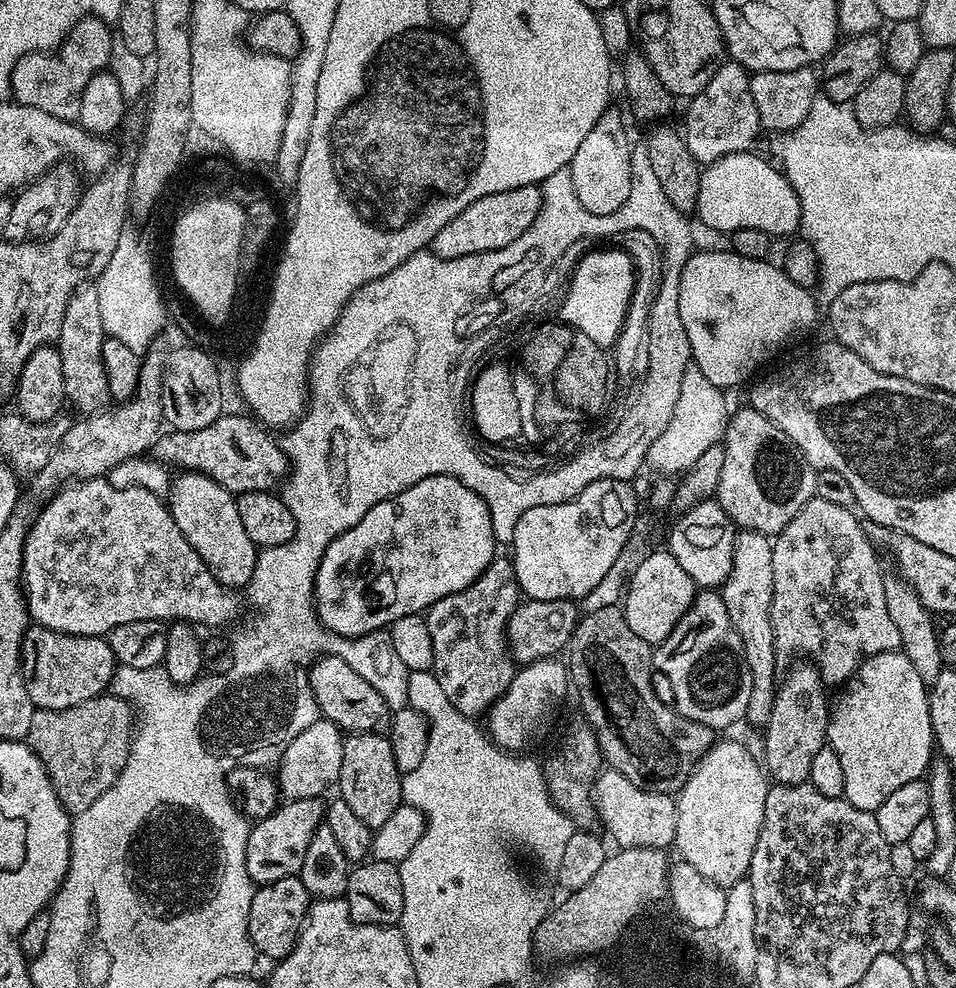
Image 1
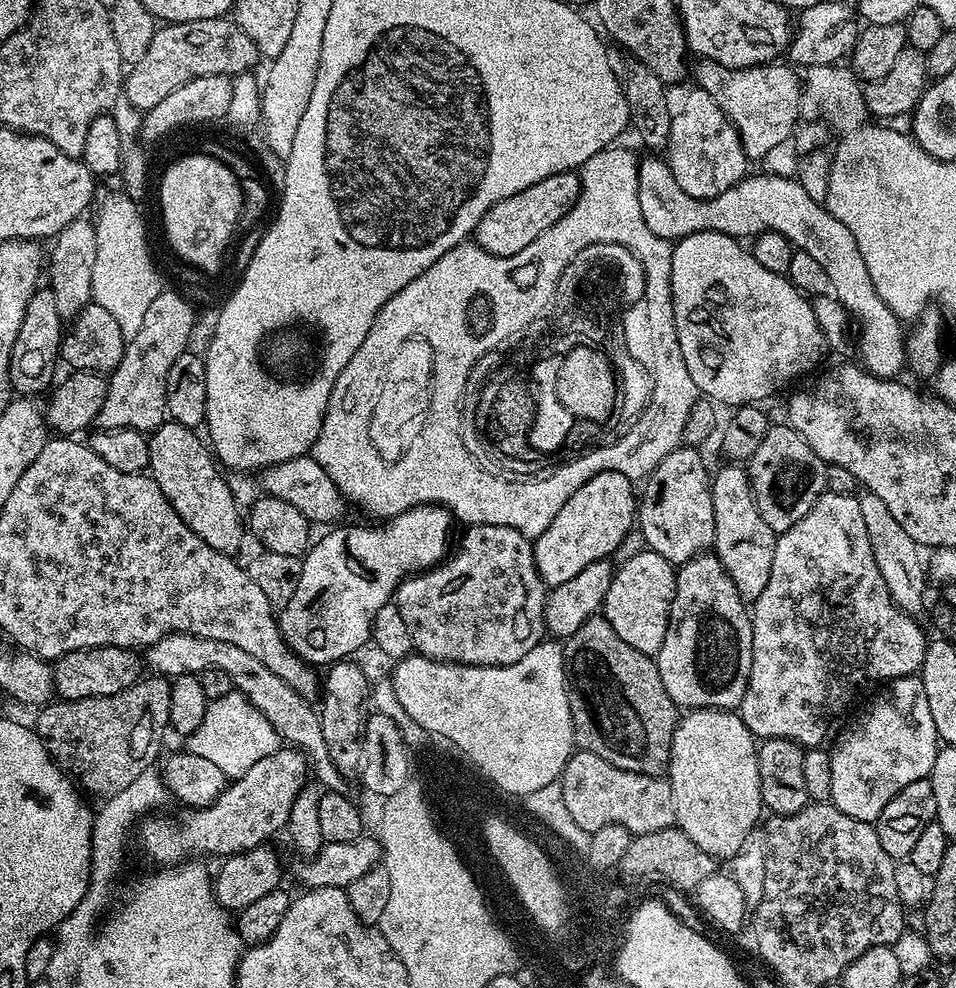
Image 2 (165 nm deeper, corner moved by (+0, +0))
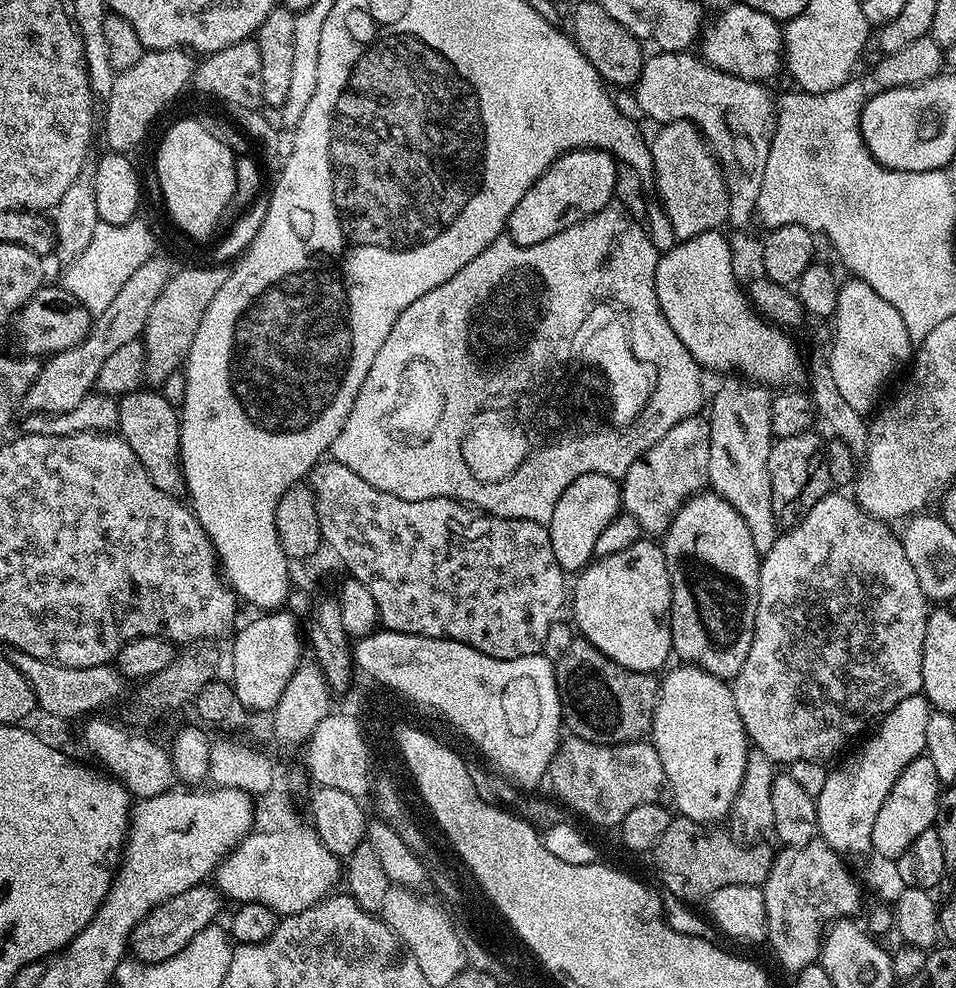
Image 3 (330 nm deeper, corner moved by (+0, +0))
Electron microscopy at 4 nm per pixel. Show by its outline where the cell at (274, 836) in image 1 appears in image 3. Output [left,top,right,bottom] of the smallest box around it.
[130,883,222,964]

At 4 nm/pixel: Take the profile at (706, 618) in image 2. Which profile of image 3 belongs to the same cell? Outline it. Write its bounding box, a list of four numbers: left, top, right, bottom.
[662,490,762,680]

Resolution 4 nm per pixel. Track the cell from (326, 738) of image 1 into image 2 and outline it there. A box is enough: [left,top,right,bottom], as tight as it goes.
[139,746,310,866]

